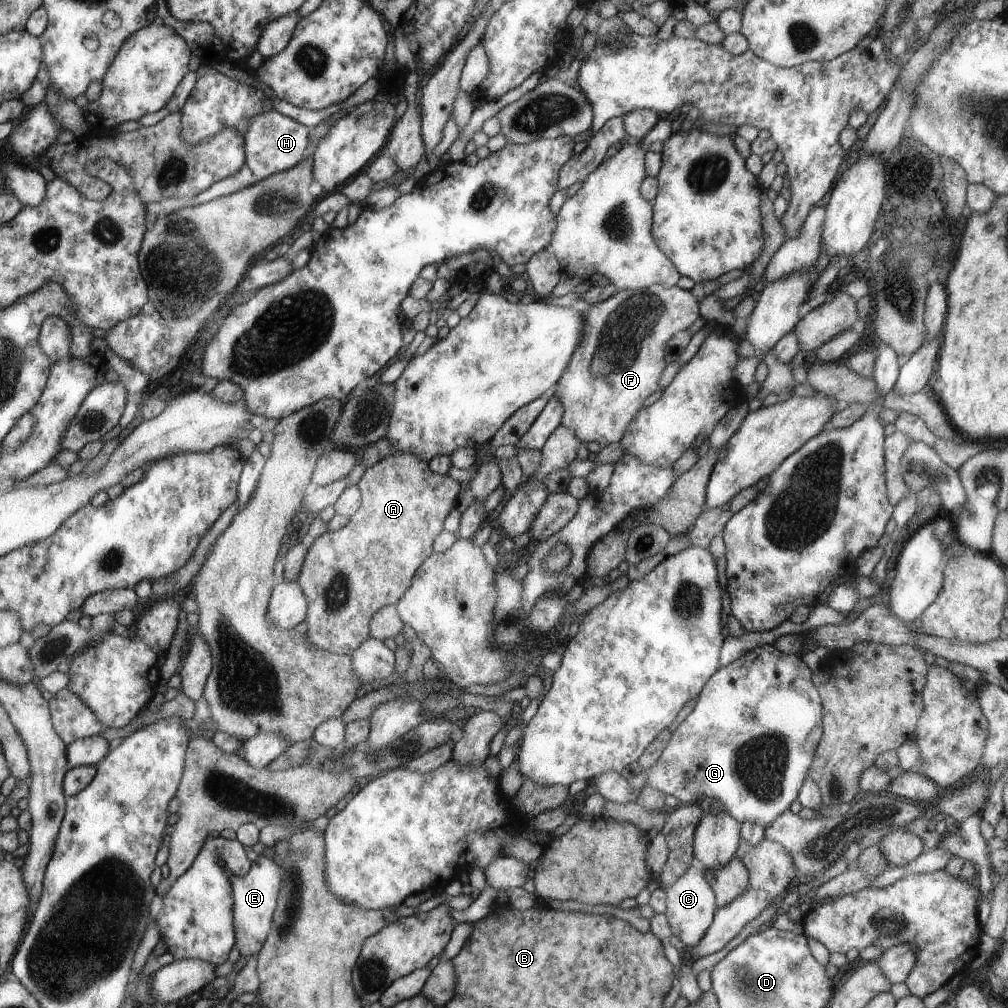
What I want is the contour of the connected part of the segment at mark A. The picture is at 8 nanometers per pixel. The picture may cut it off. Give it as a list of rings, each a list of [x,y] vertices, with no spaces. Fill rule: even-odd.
[[[410,452],[386,455],[367,468],[360,478],[357,485],[362,502],[350,517],[350,522],[344,528],[307,541],[308,552],[296,582],[306,595],[306,602],[309,602],[305,618],[308,625],[306,638],[314,650],[351,656],[354,650],[369,640],[372,616],[380,608],[395,605],[405,596],[417,570],[434,552],[432,542],[444,530],[444,518],[456,506],[460,484],[447,474],[435,473],[428,464]]]

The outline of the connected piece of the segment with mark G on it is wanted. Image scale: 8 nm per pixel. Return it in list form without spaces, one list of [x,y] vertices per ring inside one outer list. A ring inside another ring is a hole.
[[[774,645],[760,646],[760,648],[752,650],[752,652],[742,654],[740,658],[717,670],[710,677],[690,715],[686,716],[686,719],[671,734],[668,746],[661,752],[658,760],[650,768],[646,769],[646,778],[648,778],[646,784],[650,784],[652,788],[656,788],[662,794],[676,796],[680,805],[694,805],[701,800],[701,797],[708,796],[714,798],[714,800],[720,800],[726,807],[725,810],[739,823],[756,822],[756,824],[762,824],[764,827],[773,826],[774,820],[790,808],[790,804],[796,800],[796,796],[800,793],[801,786],[809,774],[808,770],[810,770],[814,753],[822,736],[824,736],[824,703],[821,701],[820,691],[817,686],[812,684],[810,668],[802,662],[802,658],[786,656],[782,651],[776,650]]]

